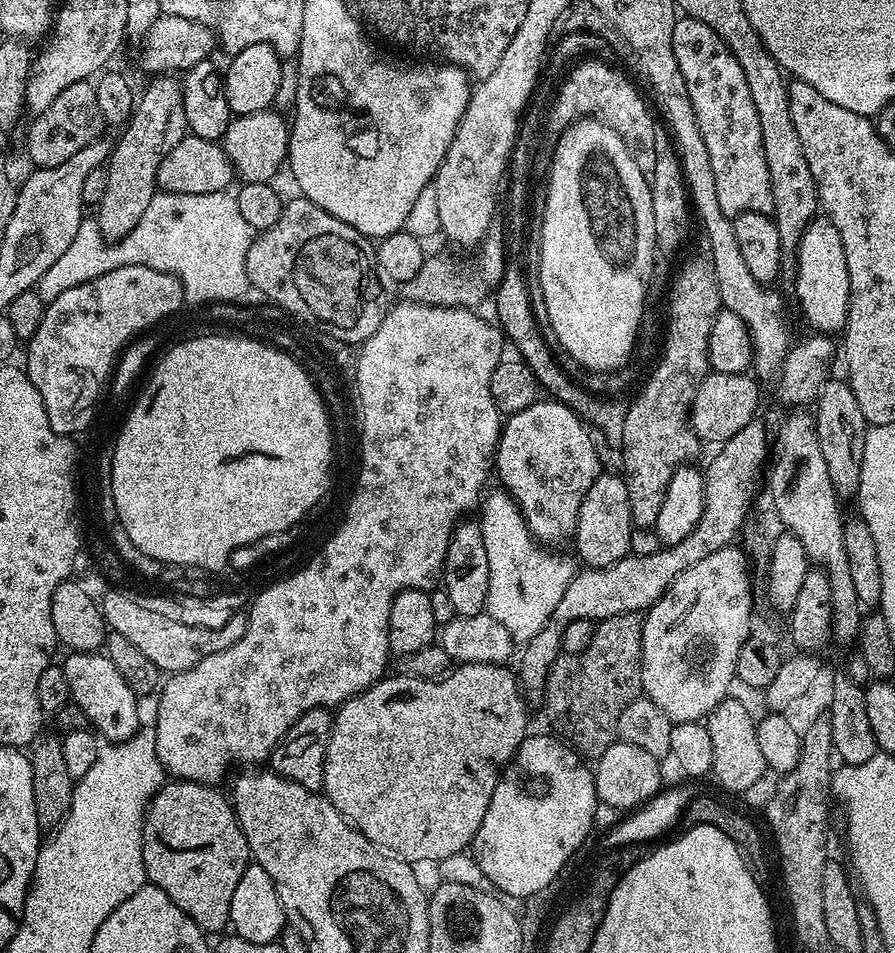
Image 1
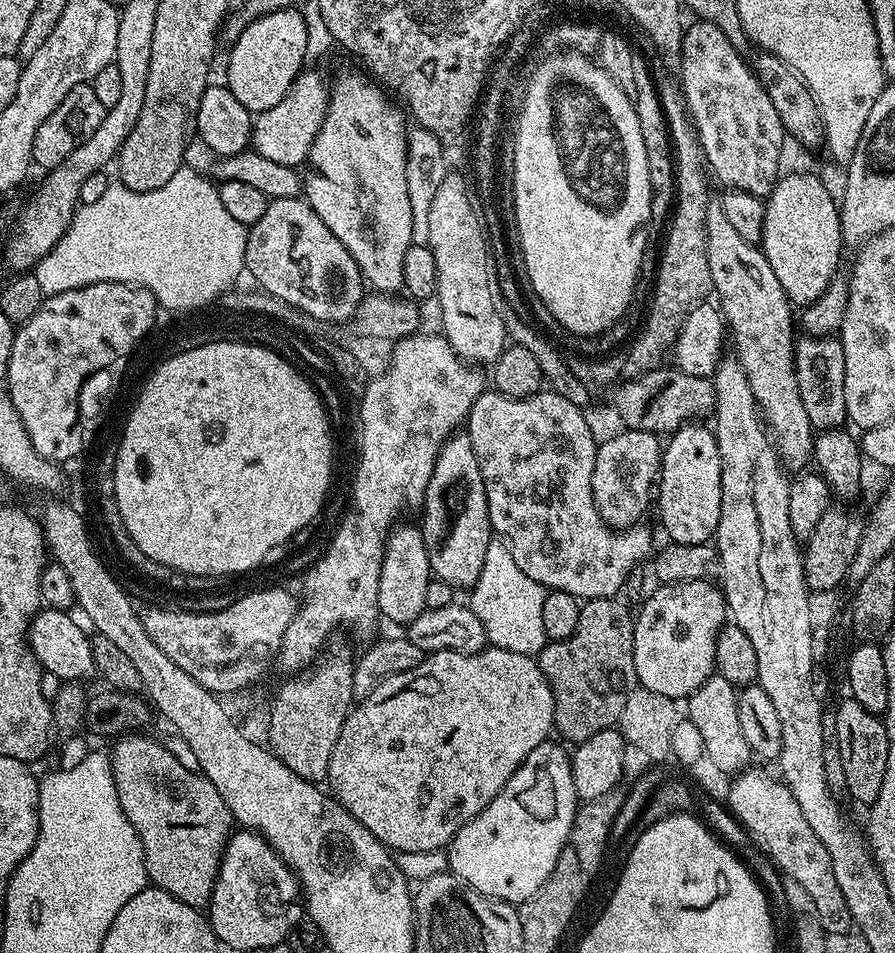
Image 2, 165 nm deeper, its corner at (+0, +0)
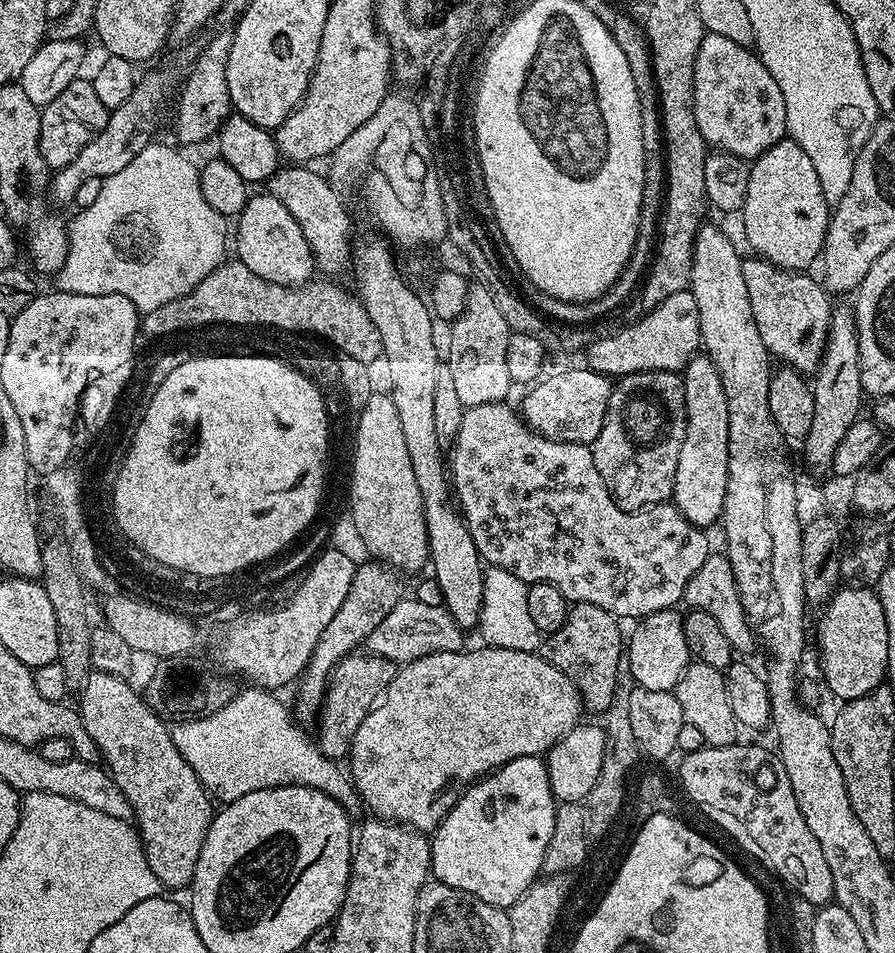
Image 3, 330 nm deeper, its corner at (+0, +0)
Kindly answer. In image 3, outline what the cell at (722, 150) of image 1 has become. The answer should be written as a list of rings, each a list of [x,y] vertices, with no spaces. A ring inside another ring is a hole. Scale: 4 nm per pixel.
[[[707,33],[694,58],[694,118],[709,149],[729,152],[749,162],[785,139],[786,102],[774,74],[752,48],[738,46],[722,34]]]

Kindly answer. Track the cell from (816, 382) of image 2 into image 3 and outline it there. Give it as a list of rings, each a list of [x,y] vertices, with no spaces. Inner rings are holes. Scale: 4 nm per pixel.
[[[751,258],[752,260],[745,259],[742,263],[742,278],[746,278],[746,290],[750,296],[750,310],[754,310],[754,322],[758,326],[758,334],[762,334],[762,342],[766,346],[769,357],[780,359],[781,365],[787,366],[801,374],[815,373],[816,369],[820,367],[820,363],[824,358],[824,347],[828,344],[828,330],[830,322],[832,321],[832,310],[834,307],[833,301],[830,302],[829,293],[822,287],[819,279],[811,280],[808,274],[800,270],[789,270],[786,268],[777,268],[775,264],[763,258]]]

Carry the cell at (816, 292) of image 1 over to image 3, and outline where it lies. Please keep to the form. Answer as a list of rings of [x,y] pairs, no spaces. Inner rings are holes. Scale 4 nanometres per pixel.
[[[790,138],[778,141],[770,150],[756,157],[751,165],[752,173],[746,190],[746,202],[742,209],[744,236],[757,257],[766,259],[777,268],[808,270],[812,263],[821,259],[824,239],[828,233],[830,206],[822,194],[822,182],[818,182],[818,170],[806,155],[806,150]]]

